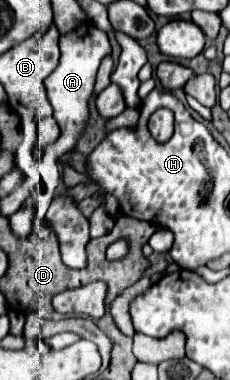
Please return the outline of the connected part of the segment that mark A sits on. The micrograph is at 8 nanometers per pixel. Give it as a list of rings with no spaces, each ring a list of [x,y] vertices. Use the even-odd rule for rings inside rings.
[[[91,20],[77,26],[71,34],[61,36],[59,46],[61,46],[59,66],[45,80],[49,102],[53,106],[53,116],[61,128],[61,136],[53,144],[45,146],[45,150],[43,150],[43,164],[49,164],[49,166],[57,166],[57,160],[65,152],[73,150],[75,144],[79,142],[81,134],[85,132],[87,120],[89,120],[89,100],[91,100],[93,90],[95,90],[97,68],[101,64],[101,58],[111,52],[111,44],[109,44],[107,34],[97,30],[91,24]]]

